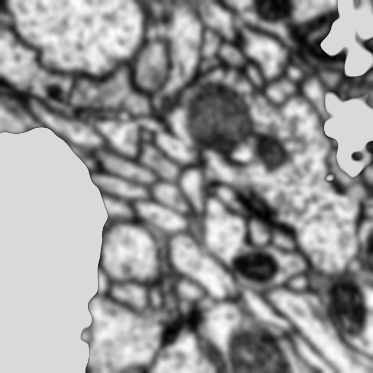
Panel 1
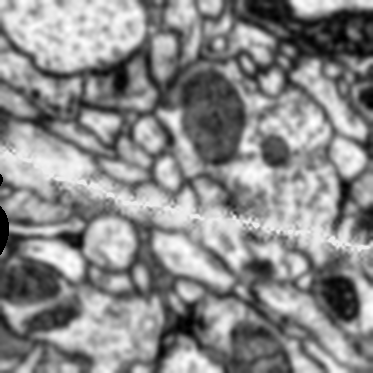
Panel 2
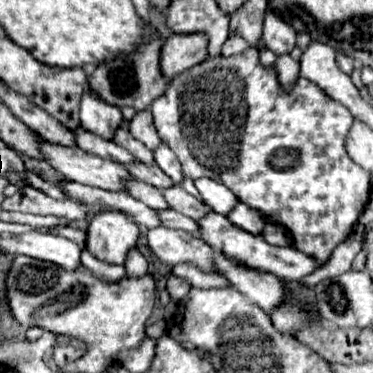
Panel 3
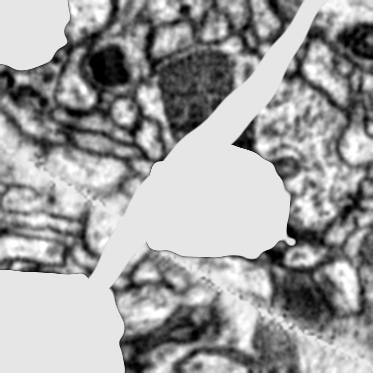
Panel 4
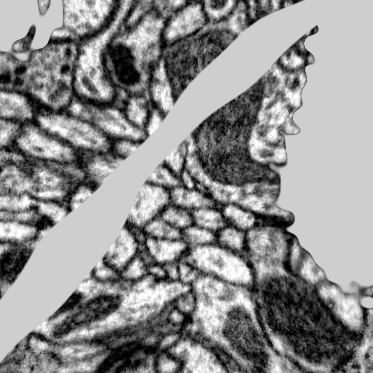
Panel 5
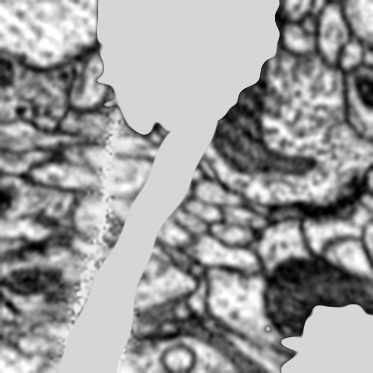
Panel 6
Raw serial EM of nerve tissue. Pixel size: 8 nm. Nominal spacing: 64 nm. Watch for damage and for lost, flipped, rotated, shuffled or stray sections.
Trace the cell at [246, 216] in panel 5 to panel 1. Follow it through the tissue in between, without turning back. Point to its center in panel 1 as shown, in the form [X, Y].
[259, 230]

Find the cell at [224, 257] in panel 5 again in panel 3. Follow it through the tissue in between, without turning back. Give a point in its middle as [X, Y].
[263, 288]

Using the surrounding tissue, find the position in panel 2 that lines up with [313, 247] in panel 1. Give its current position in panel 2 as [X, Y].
[312, 248]

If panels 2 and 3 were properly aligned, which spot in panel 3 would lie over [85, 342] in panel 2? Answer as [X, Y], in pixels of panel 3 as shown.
[76, 333]

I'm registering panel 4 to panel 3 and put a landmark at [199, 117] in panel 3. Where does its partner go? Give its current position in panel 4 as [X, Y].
[186, 107]

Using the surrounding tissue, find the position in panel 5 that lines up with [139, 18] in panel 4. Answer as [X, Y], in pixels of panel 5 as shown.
[146, 15]

